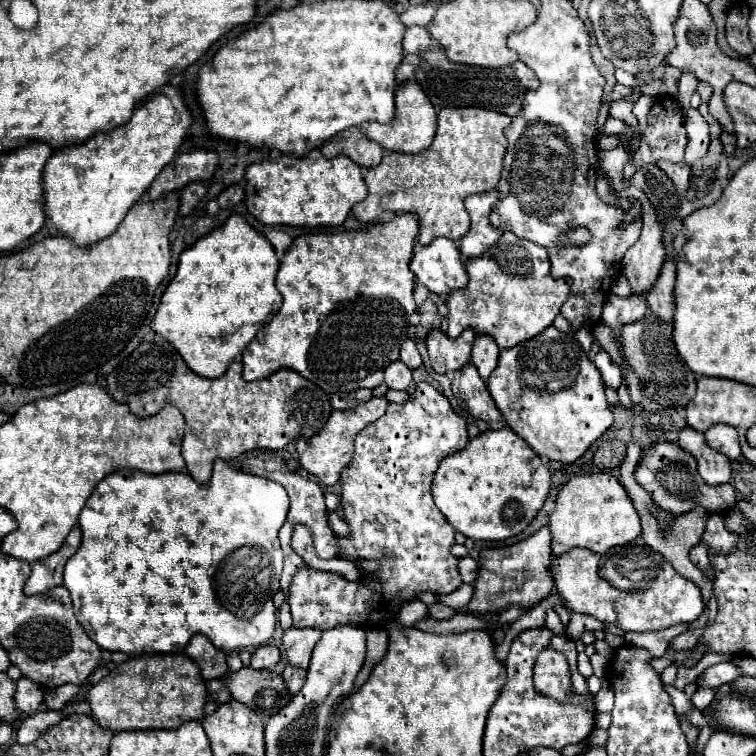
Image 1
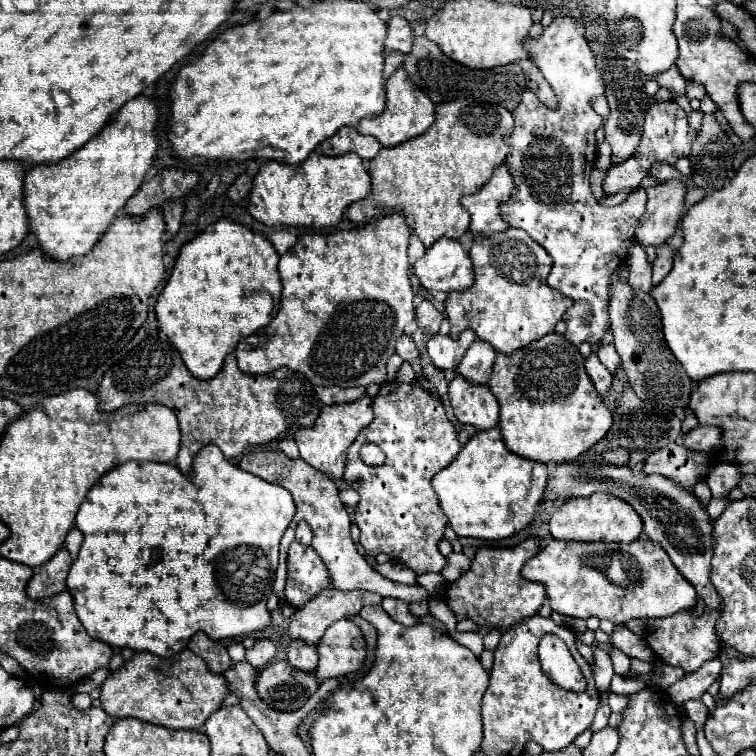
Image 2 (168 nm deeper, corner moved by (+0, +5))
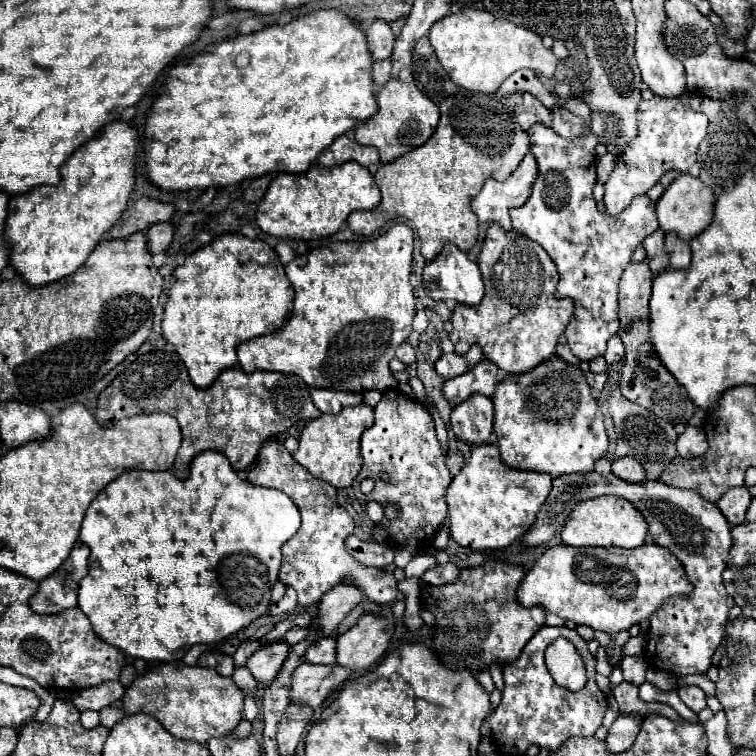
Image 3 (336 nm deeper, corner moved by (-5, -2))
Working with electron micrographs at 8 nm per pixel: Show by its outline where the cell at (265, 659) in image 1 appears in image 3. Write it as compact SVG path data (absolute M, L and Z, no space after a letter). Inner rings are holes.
M270 642L260 646L246 662L248 670L258 682L270 682L280 672L284 660L288 656L288 644L286 642Z

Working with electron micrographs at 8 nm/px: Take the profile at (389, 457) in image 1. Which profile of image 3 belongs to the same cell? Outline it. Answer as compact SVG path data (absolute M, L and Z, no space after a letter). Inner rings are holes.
M398 388L386 390L374 412L374 426L362 434L360 442L362 470L352 482L354 496L362 502L374 500L382 506L396 506L396 518L384 518L376 528L382 528L388 534L388 542L392 546L422 552L432 546L436 532L446 520L444 494L452 482L452 474L446 466L448 452L436 438L436 428L428 410L416 402L416 398L400 394ZM382 472L388 472L388 482L380 480ZM364 478L372 478L376 482L368 494L360 492L360 482Z

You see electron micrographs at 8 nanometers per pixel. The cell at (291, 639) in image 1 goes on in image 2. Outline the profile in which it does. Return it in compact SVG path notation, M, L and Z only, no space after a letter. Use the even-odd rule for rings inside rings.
M321 591L315 599L311 599L311 603L307 603L307 607L295 611L289 635L291 639L317 645L331 623L359 613L365 605L381 605L381 601L381 595L369 591Z

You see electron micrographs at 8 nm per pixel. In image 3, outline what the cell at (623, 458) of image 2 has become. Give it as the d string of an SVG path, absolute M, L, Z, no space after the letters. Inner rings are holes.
M618 458L612 462L612 472L628 482L644 480L644 468L634 458Z

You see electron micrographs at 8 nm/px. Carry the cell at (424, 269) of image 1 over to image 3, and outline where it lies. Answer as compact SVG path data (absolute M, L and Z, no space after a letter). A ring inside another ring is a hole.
M446 244L440 256L426 262L422 278L424 278L424 292L432 300L456 300L462 304L478 304L484 296L484 282L478 264L472 262L454 244Z

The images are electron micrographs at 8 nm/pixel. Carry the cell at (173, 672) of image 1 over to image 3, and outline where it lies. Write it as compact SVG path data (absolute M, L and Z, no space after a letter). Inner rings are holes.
M158 664L152 666L152 676L142 674L132 680L122 696L122 708L126 714L154 716L174 738L206 744L210 738L230 734L236 728L242 720L244 694L232 678L224 678L212 668Z

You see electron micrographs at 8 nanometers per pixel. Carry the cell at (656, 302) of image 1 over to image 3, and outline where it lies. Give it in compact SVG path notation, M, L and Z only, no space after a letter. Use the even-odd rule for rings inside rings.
M666 238L666 252L670 256L670 270L684 270L690 266L690 244L676 242L676 238Z

